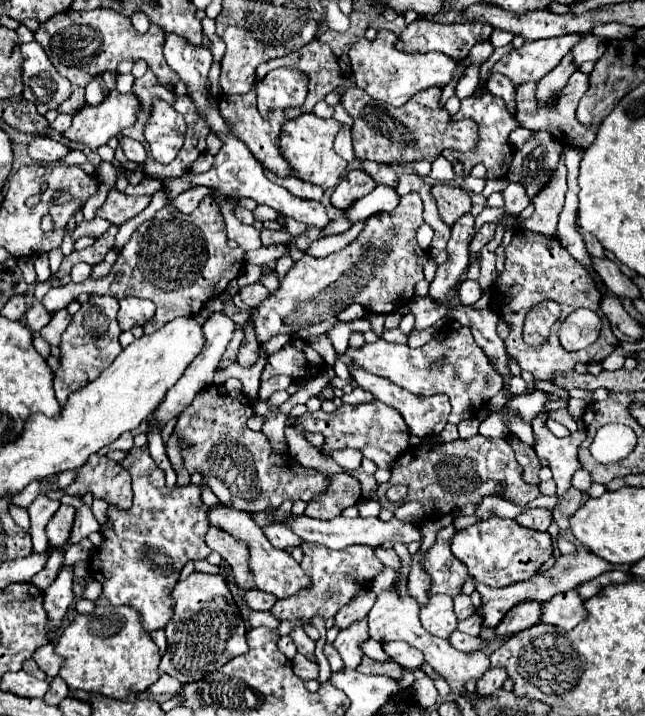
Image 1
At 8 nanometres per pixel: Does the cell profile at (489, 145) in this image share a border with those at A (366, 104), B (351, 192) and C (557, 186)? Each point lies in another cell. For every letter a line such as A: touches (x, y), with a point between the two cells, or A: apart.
A: touches (476, 135)
B: apart
C: apart

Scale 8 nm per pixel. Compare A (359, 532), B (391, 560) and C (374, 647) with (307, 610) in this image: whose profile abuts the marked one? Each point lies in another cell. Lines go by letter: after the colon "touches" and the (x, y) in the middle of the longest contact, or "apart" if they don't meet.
A: touches (340, 548)
B: touches (377, 557)
C: apart

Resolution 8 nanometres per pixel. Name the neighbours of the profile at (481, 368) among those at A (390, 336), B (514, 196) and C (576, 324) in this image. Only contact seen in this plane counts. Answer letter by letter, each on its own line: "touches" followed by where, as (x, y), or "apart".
A: touches (392, 342)
B: apart
C: apart

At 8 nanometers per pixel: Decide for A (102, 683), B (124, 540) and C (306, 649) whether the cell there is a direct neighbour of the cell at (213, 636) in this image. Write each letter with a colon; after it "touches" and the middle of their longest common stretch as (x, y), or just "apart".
A: touches (158, 665)
B: touches (174, 603)
C: apart

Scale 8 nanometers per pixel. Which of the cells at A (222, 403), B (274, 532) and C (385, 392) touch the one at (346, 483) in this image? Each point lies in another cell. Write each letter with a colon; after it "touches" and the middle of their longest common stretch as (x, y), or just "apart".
A: touches (324, 492)
B: apart
C: apart

